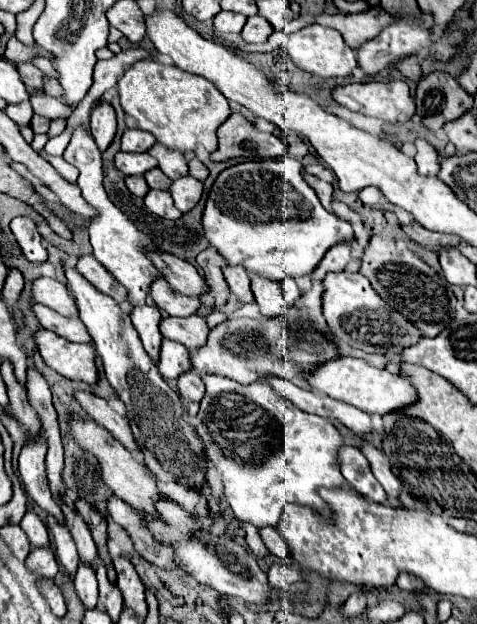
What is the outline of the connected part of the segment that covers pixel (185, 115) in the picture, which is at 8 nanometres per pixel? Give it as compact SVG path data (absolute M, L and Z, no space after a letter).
M147 58L129 66L117 86L123 110L139 122L141 130L153 132L157 142L183 154L197 146L205 146L209 152L217 148L217 128L227 120L231 108L221 90L207 78Z

